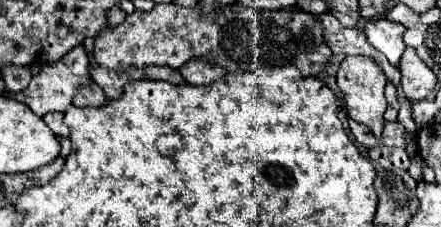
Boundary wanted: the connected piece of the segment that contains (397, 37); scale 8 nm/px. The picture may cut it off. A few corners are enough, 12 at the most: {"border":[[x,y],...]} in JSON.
{"border":[[365,22],[369,44],[393,66],[405,50],[401,24]]}

